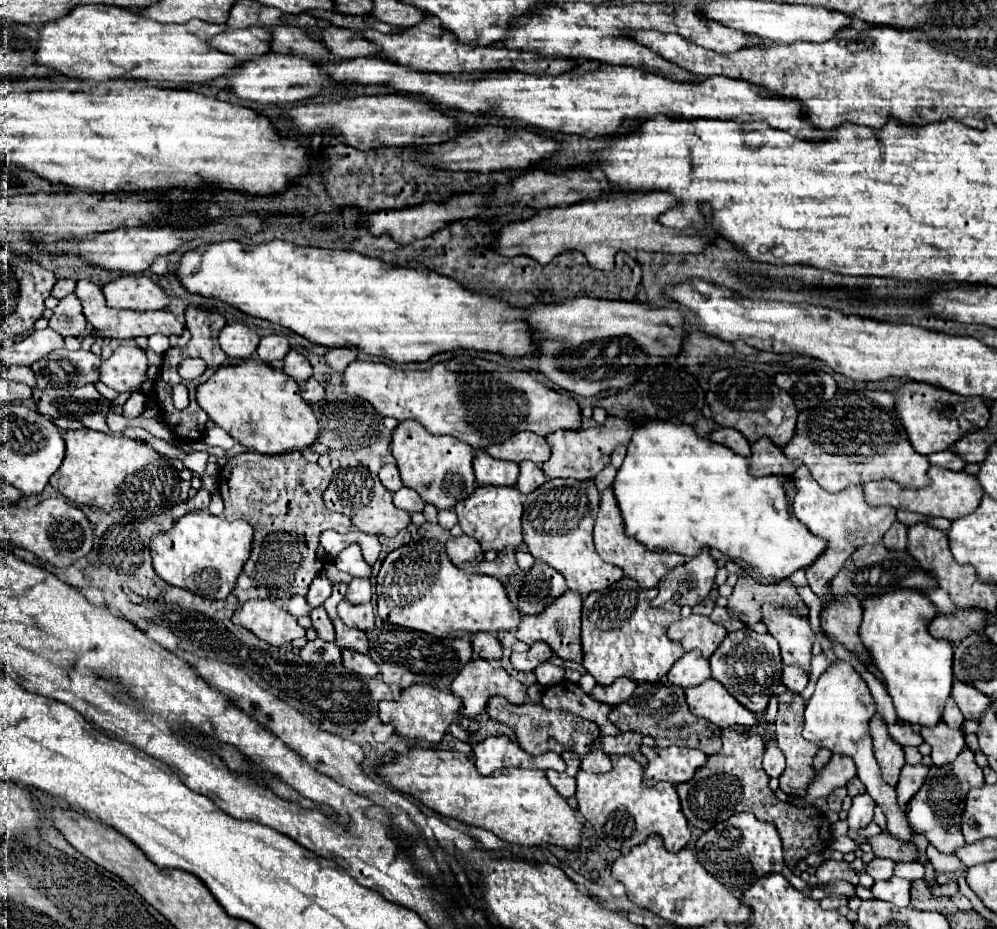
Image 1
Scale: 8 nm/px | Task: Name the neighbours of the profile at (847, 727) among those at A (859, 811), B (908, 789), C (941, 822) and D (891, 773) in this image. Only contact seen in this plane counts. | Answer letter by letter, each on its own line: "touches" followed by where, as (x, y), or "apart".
A: touches (871, 797)
B: touches (897, 801)
C: touches (908, 822)
D: touches (875, 756)

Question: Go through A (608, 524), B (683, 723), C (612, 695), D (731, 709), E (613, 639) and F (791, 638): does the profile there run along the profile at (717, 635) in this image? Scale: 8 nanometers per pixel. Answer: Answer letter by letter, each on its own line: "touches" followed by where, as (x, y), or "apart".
A: apart
B: apart
C: apart
D: apart
E: touches (675, 639)
F: apart

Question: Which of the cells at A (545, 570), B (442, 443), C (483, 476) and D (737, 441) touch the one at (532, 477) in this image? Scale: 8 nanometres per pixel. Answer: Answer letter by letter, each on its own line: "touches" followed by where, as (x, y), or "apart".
A: apart
B: apart
C: touches (518, 474)
D: apart

